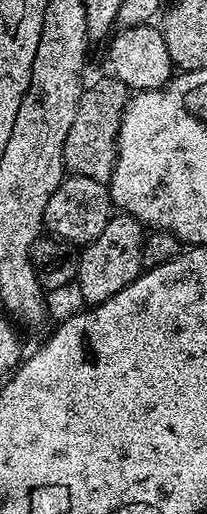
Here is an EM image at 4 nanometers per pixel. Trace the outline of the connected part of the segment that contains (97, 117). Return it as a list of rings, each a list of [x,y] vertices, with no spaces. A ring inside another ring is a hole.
[[[107,78],[97,80],[93,85],[86,87],[79,98],[79,110],[75,110],[75,122],[71,122],[71,131],[67,133],[67,142],[63,142],[63,158],[65,159],[66,173],[75,176],[86,176],[96,180],[108,181],[109,175],[117,161],[117,135],[125,107],[129,105],[131,89],[121,80]]]

